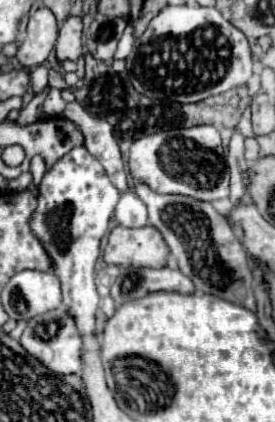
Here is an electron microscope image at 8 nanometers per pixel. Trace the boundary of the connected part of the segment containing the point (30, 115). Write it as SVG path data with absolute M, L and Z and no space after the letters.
M46 88L44 92L36 94L36 96L32 98L32 102L30 102L30 104L26 104L26 106L20 110L20 116L18 116L18 120L16 120L20 126L30 126L30 124L34 124L34 122L40 118L42 102L44 102L46 94L48 94L48 88Z

